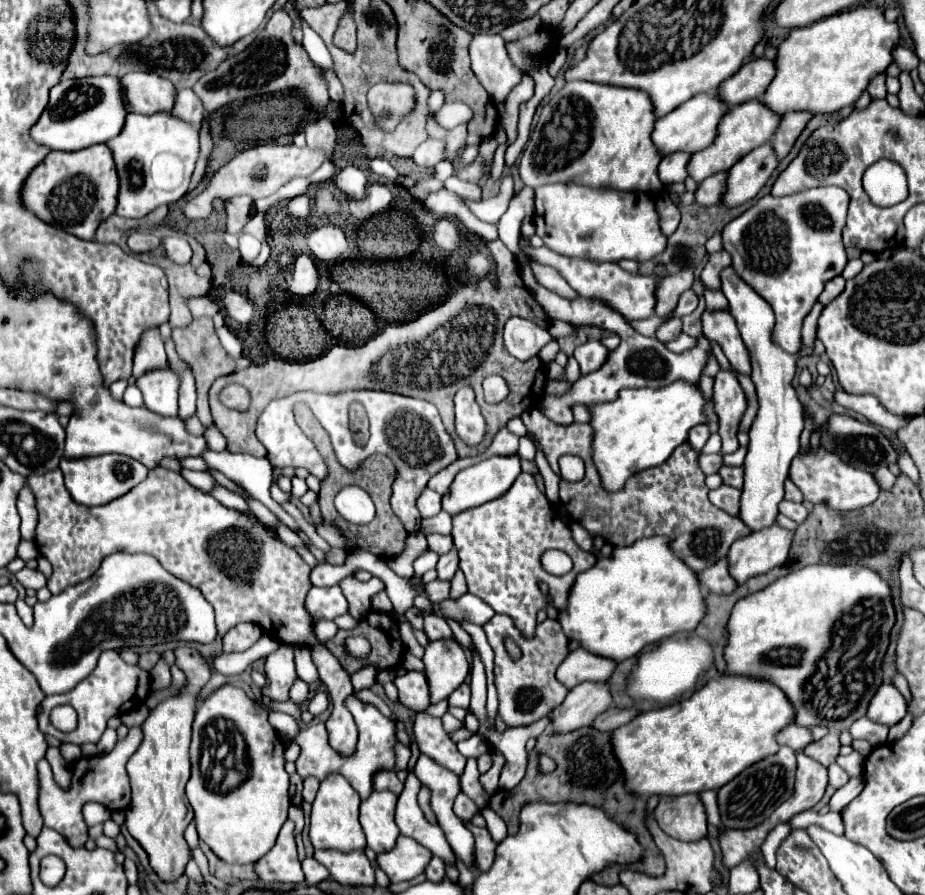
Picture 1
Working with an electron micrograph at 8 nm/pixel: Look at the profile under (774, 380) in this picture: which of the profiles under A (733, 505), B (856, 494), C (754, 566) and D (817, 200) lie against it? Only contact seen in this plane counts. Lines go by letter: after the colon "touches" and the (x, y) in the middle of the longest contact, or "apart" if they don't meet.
A: touches (739, 502)
B: touches (791, 462)
C: touches (764, 527)
D: touches (774, 314)

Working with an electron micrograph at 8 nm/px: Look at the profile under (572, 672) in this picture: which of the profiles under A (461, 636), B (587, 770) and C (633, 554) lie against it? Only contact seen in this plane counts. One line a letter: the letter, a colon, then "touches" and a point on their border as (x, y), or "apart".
A: apart
B: apart
C: touches (597, 655)

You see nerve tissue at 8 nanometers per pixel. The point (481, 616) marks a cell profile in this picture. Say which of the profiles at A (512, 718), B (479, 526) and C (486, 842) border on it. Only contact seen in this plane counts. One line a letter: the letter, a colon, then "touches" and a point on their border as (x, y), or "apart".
A: touches (488, 619)
B: touches (482, 600)
C: apart

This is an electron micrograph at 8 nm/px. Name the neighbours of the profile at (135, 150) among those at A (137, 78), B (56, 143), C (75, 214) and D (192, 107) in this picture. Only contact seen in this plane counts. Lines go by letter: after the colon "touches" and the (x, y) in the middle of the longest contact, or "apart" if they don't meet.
A: touches (148, 115)
B: touches (120, 129)
C: touches (116, 174)
D: touches (182, 119)

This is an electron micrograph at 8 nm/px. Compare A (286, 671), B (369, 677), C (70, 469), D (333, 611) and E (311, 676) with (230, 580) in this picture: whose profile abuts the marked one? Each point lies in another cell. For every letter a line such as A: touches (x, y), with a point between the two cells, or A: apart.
A: touches (286, 644)
B: touches (352, 683)
C: touches (95, 505)
D: touches (306, 607)
E: touches (311, 659)

